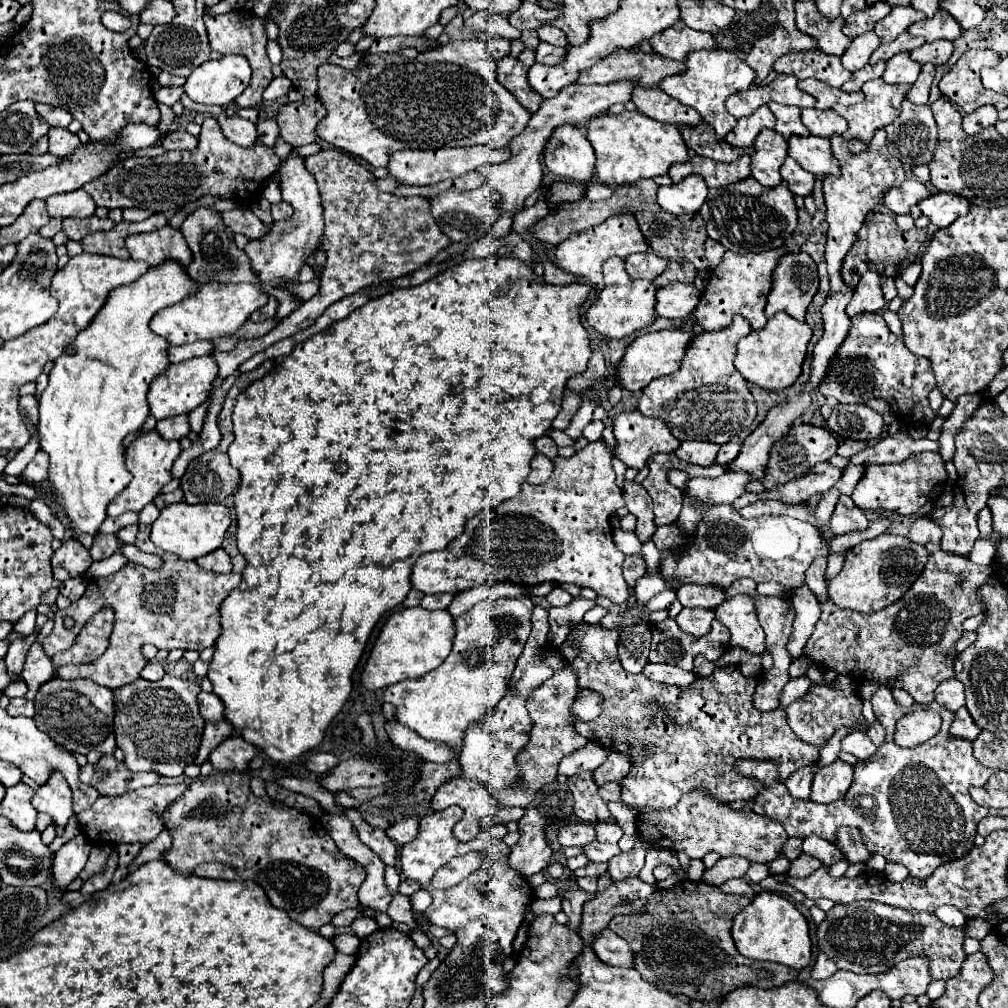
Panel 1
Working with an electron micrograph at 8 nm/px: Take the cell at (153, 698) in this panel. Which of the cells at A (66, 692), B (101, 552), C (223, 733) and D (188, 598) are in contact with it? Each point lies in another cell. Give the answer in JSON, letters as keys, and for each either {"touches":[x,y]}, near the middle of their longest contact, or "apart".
{"A":{"touches":[113,718]},"B":"apart","C":{"touches":[200,742]},"D":{"touches":[126,684]}}

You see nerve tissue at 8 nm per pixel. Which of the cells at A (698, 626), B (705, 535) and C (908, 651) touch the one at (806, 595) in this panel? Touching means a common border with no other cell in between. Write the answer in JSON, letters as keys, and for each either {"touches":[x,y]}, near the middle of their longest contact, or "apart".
{"A":"apart","B":{"touches":[797,587]},"C":{"touches":[813,627]}}

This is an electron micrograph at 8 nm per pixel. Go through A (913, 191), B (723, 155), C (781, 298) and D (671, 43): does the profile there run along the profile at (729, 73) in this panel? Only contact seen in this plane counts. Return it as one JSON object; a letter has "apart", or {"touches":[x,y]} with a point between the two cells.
{"A":"apart","B":{"touches":[716,134]},"C":"apart","D":{"touches":[699,49]}}

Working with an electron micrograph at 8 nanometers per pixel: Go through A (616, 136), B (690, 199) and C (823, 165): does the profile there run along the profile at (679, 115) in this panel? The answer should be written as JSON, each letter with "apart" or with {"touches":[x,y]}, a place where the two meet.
{"A":{"touches":[657,120]},"B":"apart","C":"apart"}

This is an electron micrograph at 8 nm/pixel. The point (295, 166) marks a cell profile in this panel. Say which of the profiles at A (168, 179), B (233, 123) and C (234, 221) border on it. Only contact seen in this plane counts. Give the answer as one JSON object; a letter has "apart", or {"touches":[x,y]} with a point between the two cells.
{"A":{"touches":[276,167]},"B":"apart","C":{"touches":[258,238]}}

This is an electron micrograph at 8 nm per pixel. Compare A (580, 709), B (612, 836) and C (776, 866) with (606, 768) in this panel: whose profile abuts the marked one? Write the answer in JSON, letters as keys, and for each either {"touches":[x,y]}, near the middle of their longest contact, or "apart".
{"A":"apart","B":"apart","C":"apart"}

